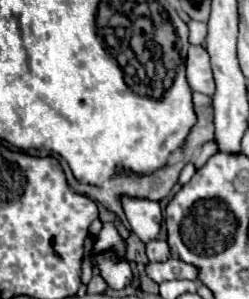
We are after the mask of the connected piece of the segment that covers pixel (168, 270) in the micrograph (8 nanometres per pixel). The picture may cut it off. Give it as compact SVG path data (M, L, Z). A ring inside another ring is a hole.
M168 259L164 263L150 263L146 271L156 283L164 283L170 279L190 279L190 281L198 279L198 269L178 259Z

